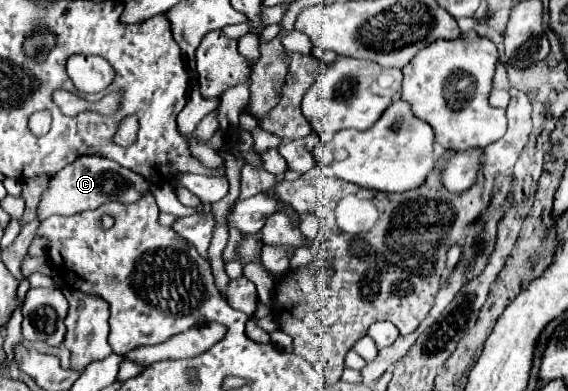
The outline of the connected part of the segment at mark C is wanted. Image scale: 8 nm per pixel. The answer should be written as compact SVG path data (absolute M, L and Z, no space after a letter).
M81 156L81 158L77 158L77 162L65 166L65 170L57 172L51 178L49 188L43 192L41 202L37 206L37 218L45 220L55 214L73 216L73 214L79 214L85 210L95 210L111 200L131 204L131 202L141 200L147 194L151 194L151 184L145 178L141 178L139 174L129 172L115 160L101 158L101 156Z

